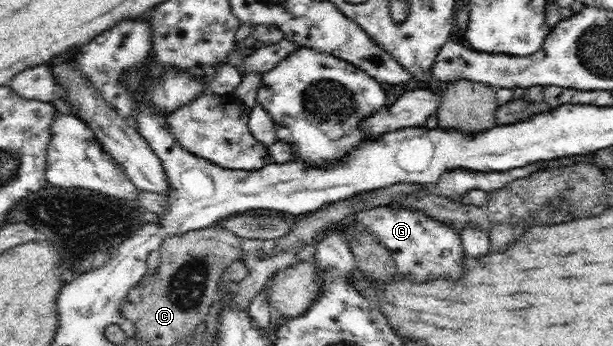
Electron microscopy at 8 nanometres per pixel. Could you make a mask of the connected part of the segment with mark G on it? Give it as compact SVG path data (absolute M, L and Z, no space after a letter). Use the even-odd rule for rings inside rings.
M375 207L363 209L352 218L383 243L393 254L397 272L417 282L435 278L457 280L463 276L463 246L458 230L409 207Z

